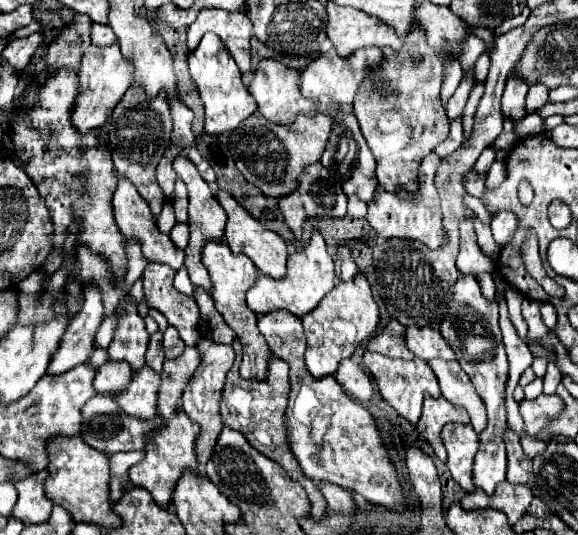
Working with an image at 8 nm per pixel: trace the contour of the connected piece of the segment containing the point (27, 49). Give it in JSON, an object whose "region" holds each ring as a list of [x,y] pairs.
{"region":[[[33,33],[33,35],[29,35],[29,37],[15,39],[15,41],[11,41],[11,43],[3,49],[1,57],[3,57],[15,71],[21,71],[21,69],[29,63],[29,59],[33,57],[33,53],[37,51],[37,47],[39,47],[41,43],[43,43],[43,35],[41,35],[41,33]]]}

